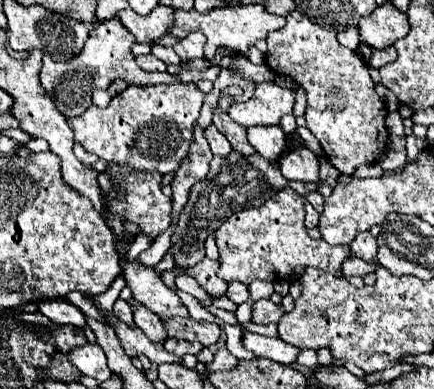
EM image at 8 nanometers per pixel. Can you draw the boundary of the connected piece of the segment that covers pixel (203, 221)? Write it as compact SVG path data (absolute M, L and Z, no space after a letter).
M233 151L227 157L213 157L211 171L207 173L205 179L201 179L199 183L193 185L193 189L189 193L189 201L187 201L185 209L181 211L181 215L179 215L177 229L175 229L173 237L171 237L171 251L173 251L175 259L177 259L177 265L189 269L189 267L193 267L197 261L201 261L205 257L203 239L197 233L199 229L213 229L215 231L233 213L243 211L243 209L251 209L251 207L261 207L273 193L281 191L283 187L291 187L299 195L307 197L311 191L317 191L319 183L287 181L281 175L281 171L275 169L269 161L261 159L261 155L243 157L237 151Z

